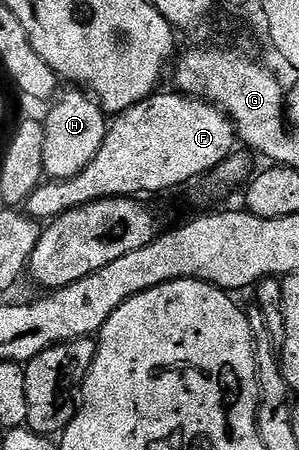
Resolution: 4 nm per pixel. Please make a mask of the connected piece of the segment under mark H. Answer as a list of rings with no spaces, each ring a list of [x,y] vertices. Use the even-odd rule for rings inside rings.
[[[62,92],[48,106],[49,114],[43,117],[45,127],[43,167],[45,177],[55,181],[66,181],[79,175],[79,171],[83,171],[83,167],[87,167],[87,163],[91,163],[91,159],[95,159],[95,155],[99,155],[99,147],[103,147],[105,138],[107,128],[105,110],[88,92],[73,92],[77,93]]]

